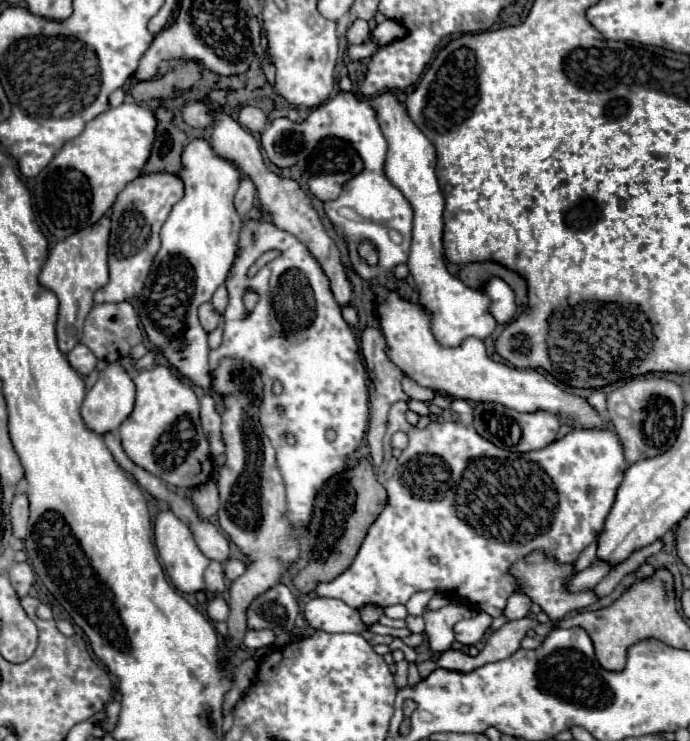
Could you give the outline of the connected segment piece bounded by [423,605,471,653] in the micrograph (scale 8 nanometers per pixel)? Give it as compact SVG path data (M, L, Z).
M445 605L435 611L425 609L423 619L425 619L425 633L429 639L431 651L435 651L435 653L447 651L455 641L453 625L469 615L471 615L469 609L457 607L457 605Z

